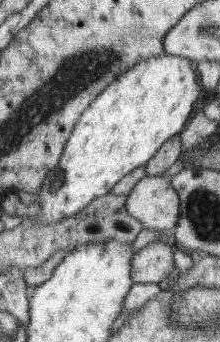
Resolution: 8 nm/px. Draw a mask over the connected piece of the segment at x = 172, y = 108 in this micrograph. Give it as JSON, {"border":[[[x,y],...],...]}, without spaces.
{"border":[[[167,53],[141,61],[116,77],[77,118],[57,167],[47,171],[45,182],[41,182],[39,192],[35,193],[39,203],[34,206],[32,213],[45,223],[55,223],[79,214],[99,196],[111,192],[121,178],[135,168],[147,165],[169,138],[181,133],[202,90],[194,63]]]}

